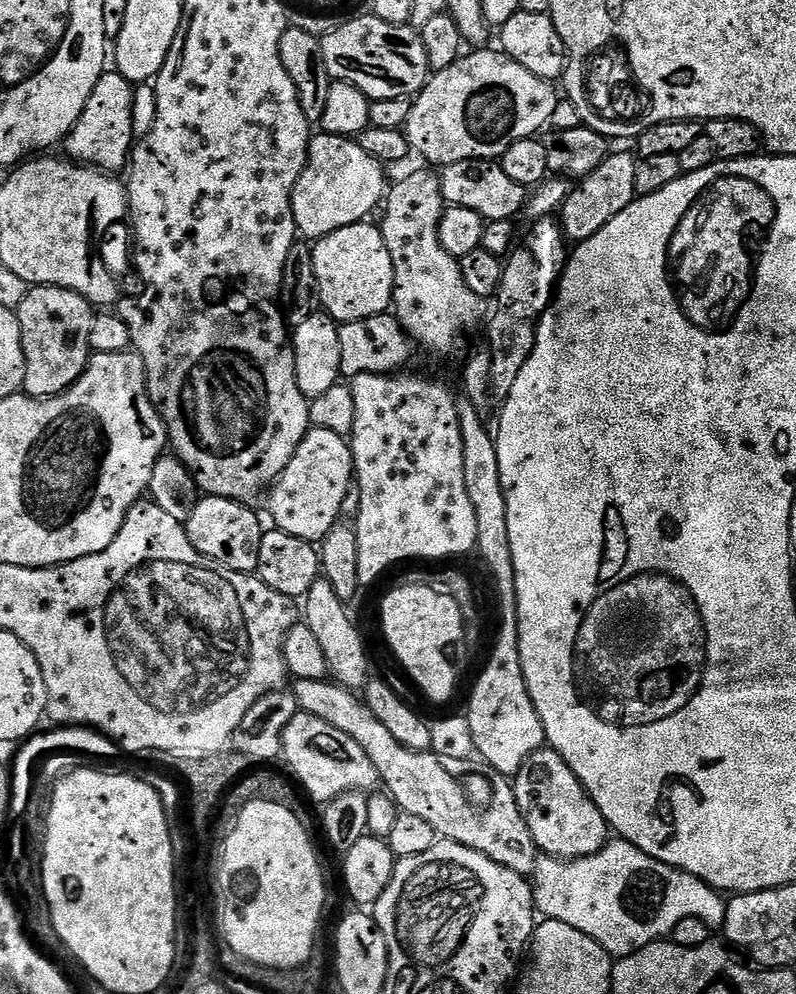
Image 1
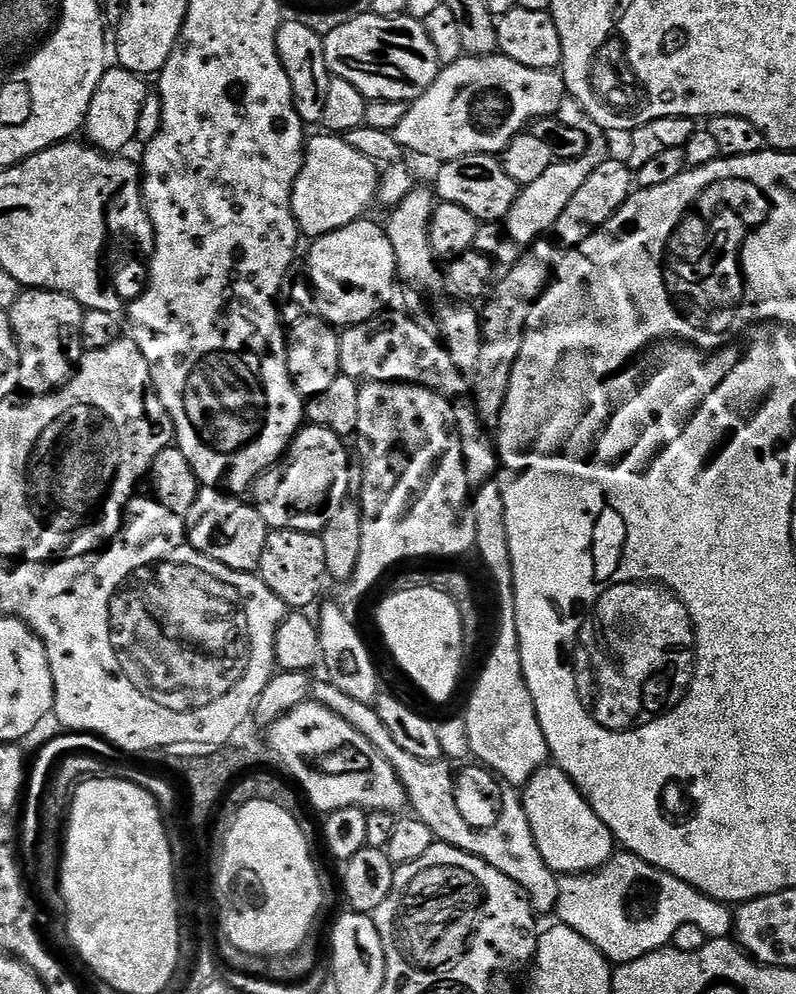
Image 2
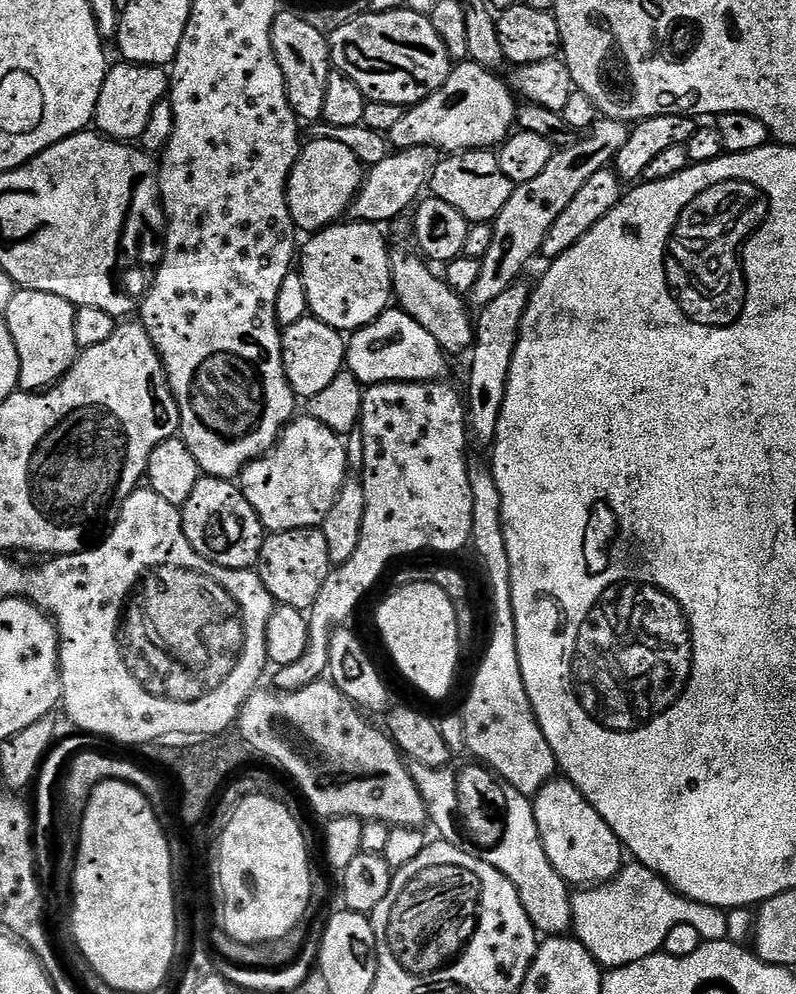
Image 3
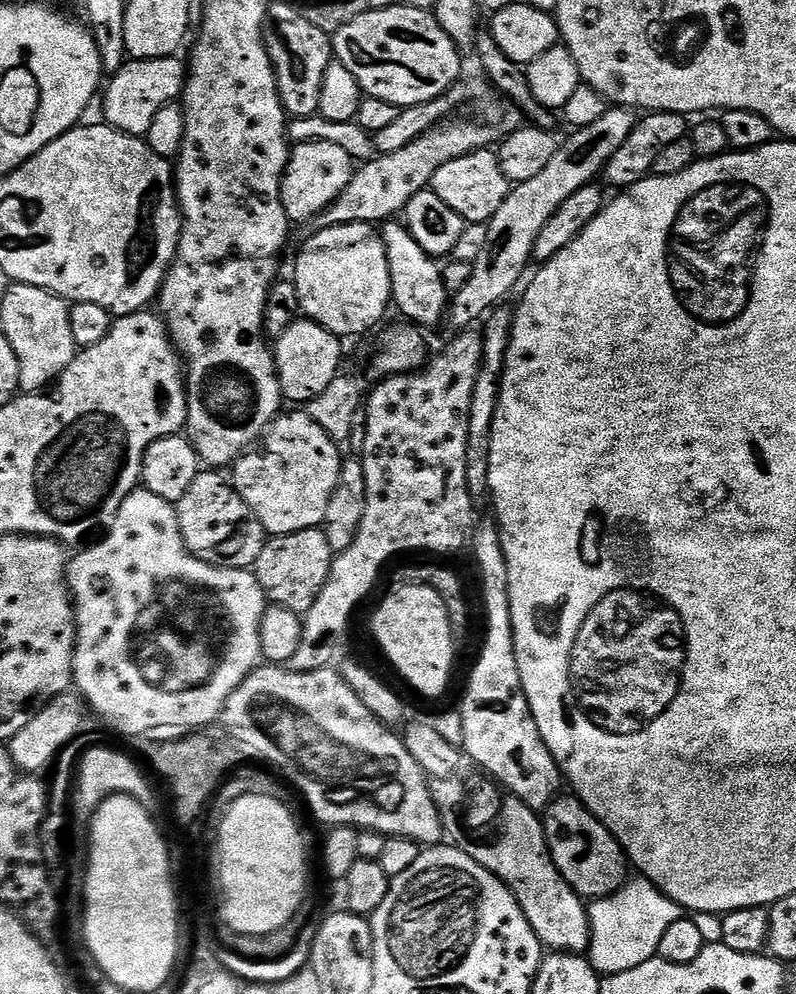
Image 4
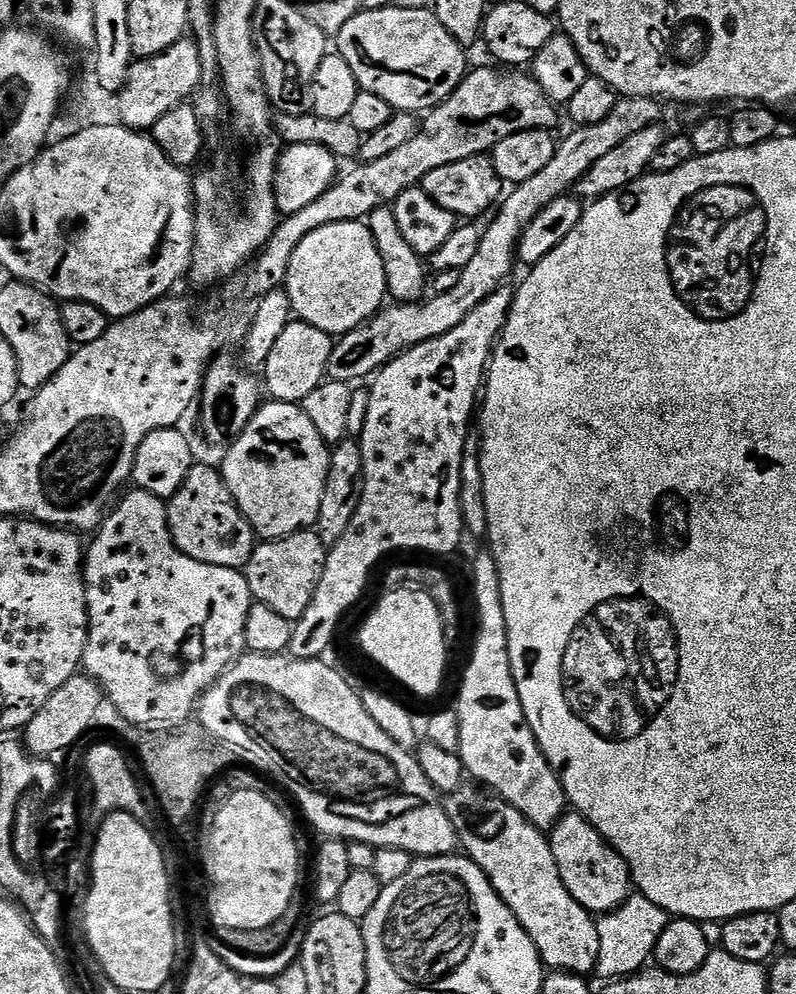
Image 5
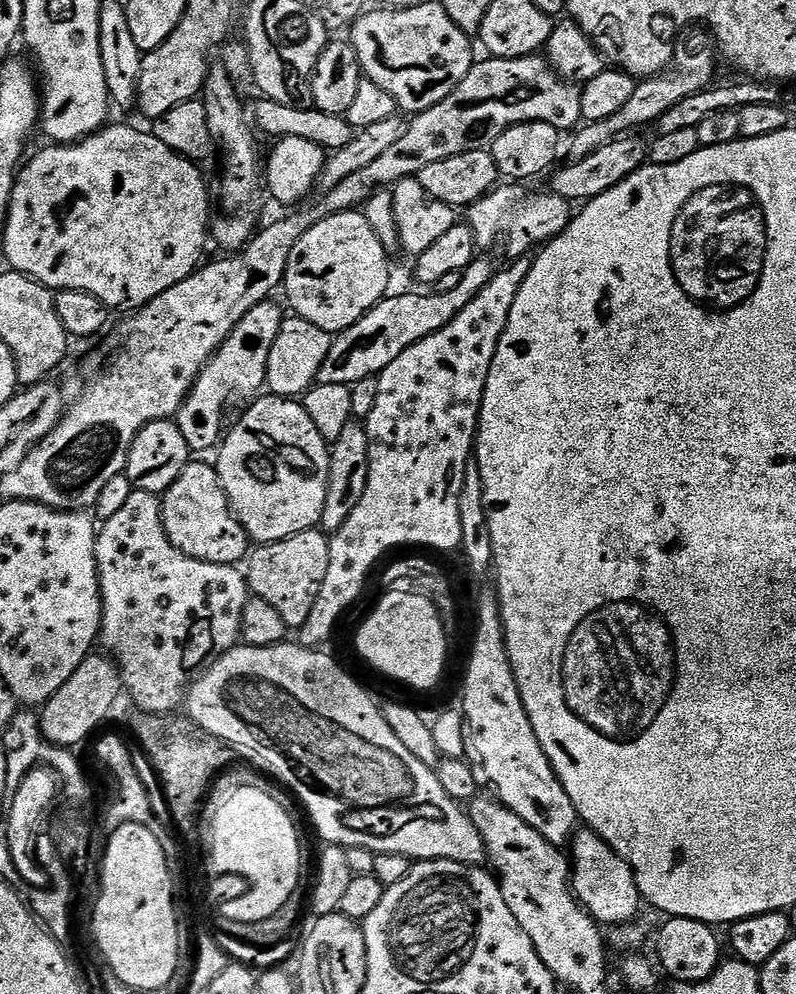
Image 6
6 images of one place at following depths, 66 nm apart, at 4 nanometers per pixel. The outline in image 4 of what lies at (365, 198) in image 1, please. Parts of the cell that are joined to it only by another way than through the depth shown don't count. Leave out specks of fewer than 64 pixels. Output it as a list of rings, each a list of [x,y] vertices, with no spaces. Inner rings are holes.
[[[312,140],[309,144],[298,144],[291,149],[288,157],[288,165],[284,171],[284,181],[282,182],[282,206],[286,210],[289,221],[308,220],[320,215],[322,210],[326,210],[346,190],[346,186],[352,181],[354,162],[342,146],[334,146],[330,142]]]

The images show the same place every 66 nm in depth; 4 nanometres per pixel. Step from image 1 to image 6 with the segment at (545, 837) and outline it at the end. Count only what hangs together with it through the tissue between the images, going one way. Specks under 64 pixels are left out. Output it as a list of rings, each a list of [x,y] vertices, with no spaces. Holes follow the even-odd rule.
[[[577,831],[570,841],[570,887],[581,908],[601,926],[631,924],[637,919],[642,897],[636,876],[621,856],[597,832]]]

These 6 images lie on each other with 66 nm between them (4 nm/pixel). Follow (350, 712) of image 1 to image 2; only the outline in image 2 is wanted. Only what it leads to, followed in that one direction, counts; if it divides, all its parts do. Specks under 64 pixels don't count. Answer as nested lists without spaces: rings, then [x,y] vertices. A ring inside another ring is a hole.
[[[327,682],[313,683],[310,696],[313,701],[316,699],[322,707],[329,708],[336,715],[333,717],[354,726],[354,730],[358,730],[358,734],[362,734],[366,738],[366,742],[370,742],[370,746],[374,746],[378,750],[378,754],[382,754],[382,758],[386,758],[386,762],[390,762],[394,766],[394,770],[408,795],[411,811],[422,822],[426,822],[426,826],[430,826],[437,841],[468,852],[479,860],[484,860],[490,866],[494,866],[502,874],[509,876],[524,891],[529,904],[537,913],[551,913],[555,909],[560,889],[557,873],[549,870],[542,854],[538,854],[538,846],[534,842],[534,834],[530,830],[530,822],[526,818],[521,793],[513,785],[500,779],[499,776],[483,766],[468,768],[464,772],[465,765],[452,759],[423,760],[422,758],[414,758],[414,754],[402,750],[402,746],[398,746],[398,742],[394,742],[390,730],[386,730],[382,718],[378,718],[372,704],[358,702],[358,698],[350,698],[350,694],[342,694],[342,690],[338,690],[338,686]]]

